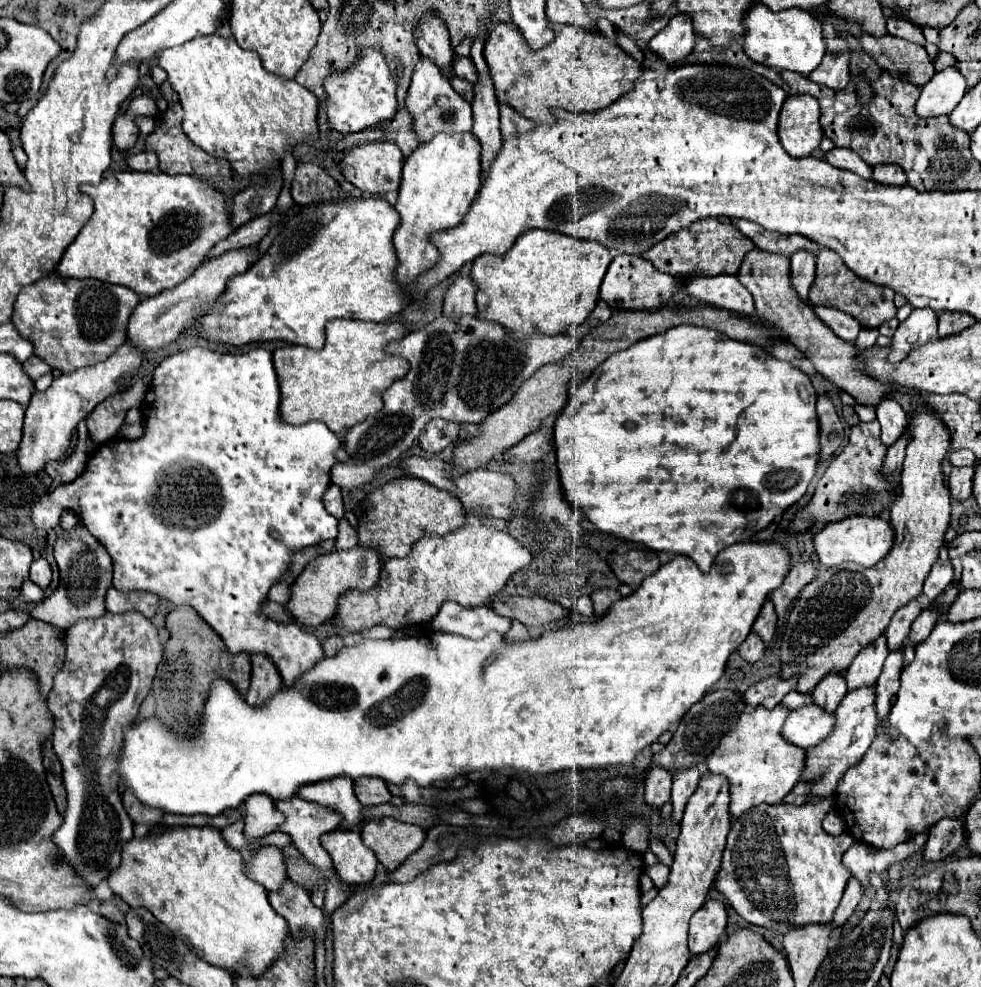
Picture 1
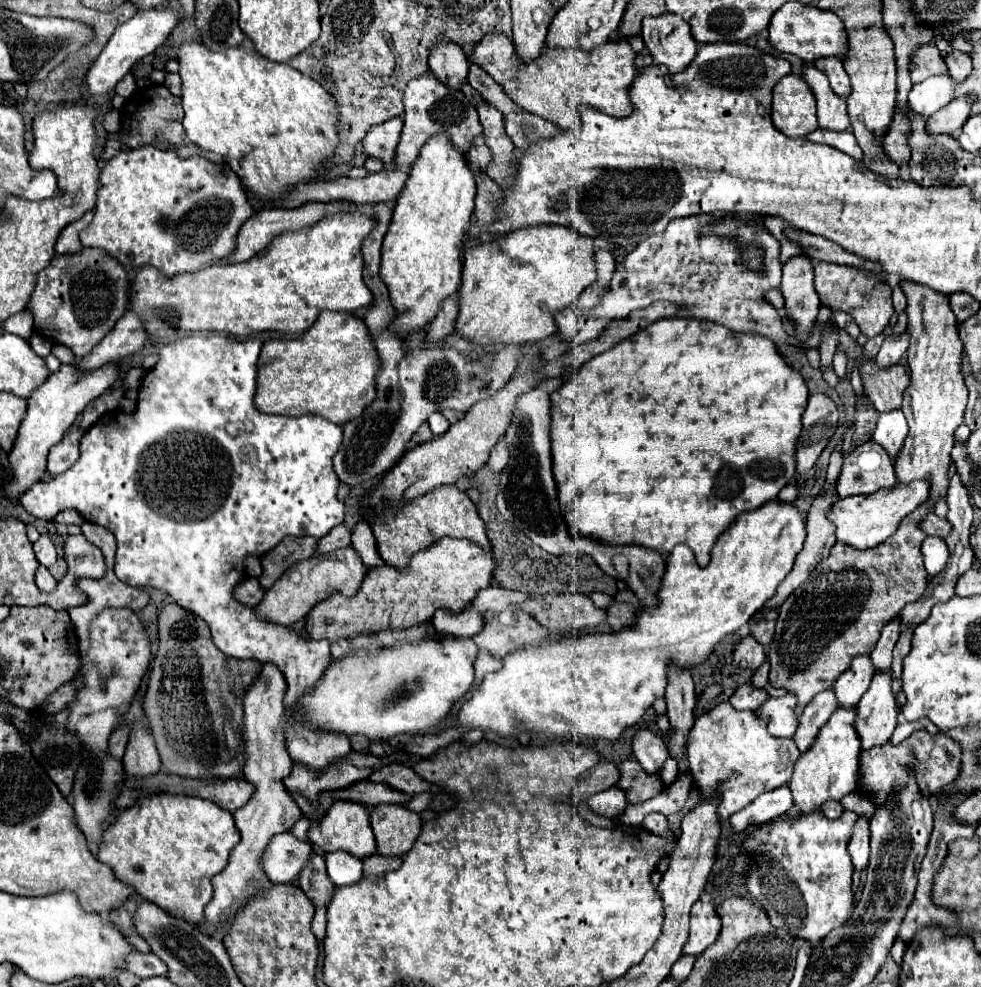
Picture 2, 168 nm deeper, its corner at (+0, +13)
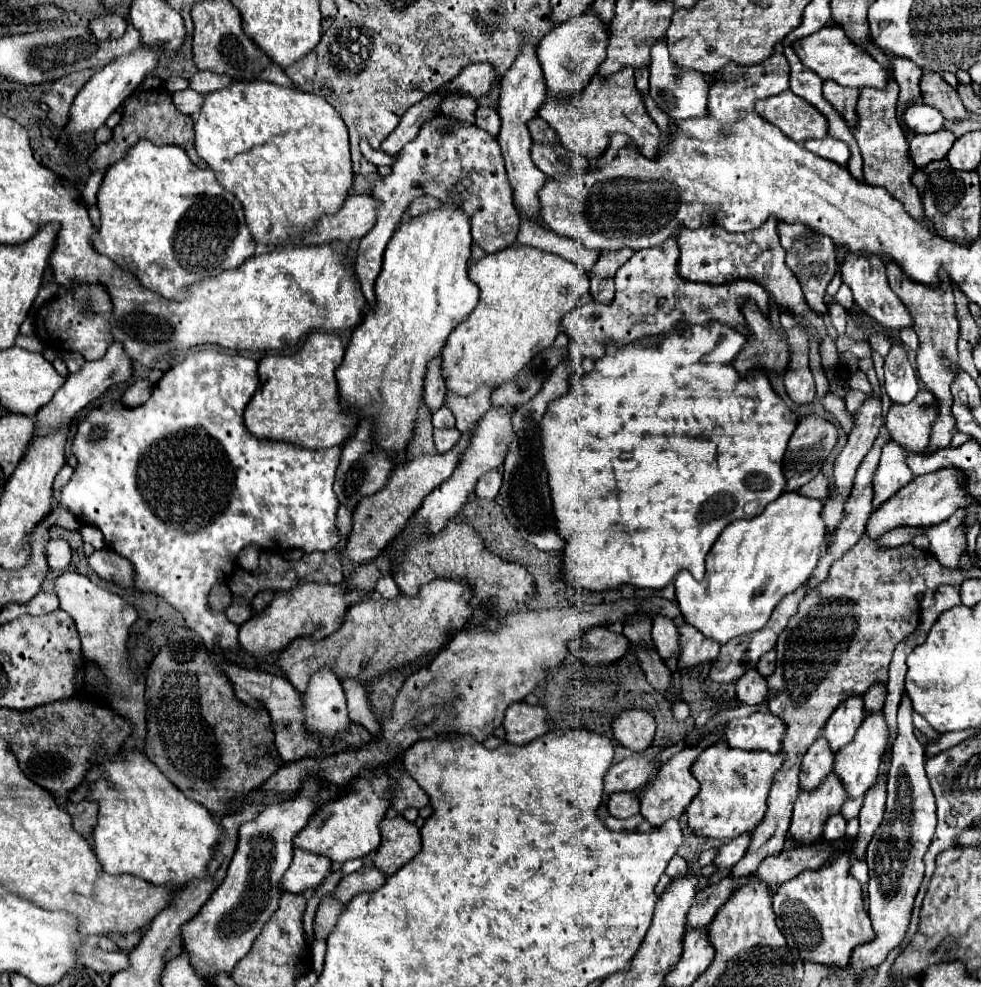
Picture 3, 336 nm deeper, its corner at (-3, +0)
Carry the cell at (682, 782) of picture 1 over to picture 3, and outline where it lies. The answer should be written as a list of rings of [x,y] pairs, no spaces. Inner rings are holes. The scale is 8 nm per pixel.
[[[663,615],[653,617],[653,641],[661,657],[667,657],[671,653],[679,655],[679,633],[671,619],[663,619]]]

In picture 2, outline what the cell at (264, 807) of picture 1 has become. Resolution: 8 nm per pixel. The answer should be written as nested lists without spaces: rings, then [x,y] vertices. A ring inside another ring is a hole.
[[[266,662],[262,664],[262,670],[252,682],[252,686],[248,688],[248,692],[244,694],[244,734],[248,742],[246,756],[249,757],[246,757],[243,775],[247,781],[254,784],[254,794],[248,800],[248,804],[244,804],[242,808],[234,812],[234,820],[236,820],[242,840],[236,846],[236,850],[232,850],[228,866],[212,880],[214,898],[206,910],[208,924],[228,914],[228,906],[232,906],[232,902],[236,902],[236,898],[244,894],[244,886],[250,880],[256,880],[256,884],[264,888],[266,878],[264,878],[264,872],[260,870],[260,854],[264,852],[266,844],[270,842],[274,834],[286,832],[296,820],[302,818],[300,808],[283,783],[284,778],[290,774],[292,760],[288,758],[284,738],[278,732],[274,732],[284,714],[284,704],[282,704],[284,692],[286,692],[286,678],[282,676],[280,668]]]

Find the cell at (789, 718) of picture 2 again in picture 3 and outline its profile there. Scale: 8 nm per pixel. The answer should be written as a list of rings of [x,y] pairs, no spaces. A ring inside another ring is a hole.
[[[757,711],[745,719],[733,719],[723,735],[729,747],[747,751],[779,753],[779,739],[783,739],[783,721],[769,711]]]

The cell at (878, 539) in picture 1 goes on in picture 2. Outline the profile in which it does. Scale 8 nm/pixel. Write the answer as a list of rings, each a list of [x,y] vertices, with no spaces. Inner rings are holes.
[[[916,480],[906,484],[898,484],[888,490],[878,490],[878,494],[868,494],[868,496],[850,496],[844,500],[838,500],[832,504],[828,512],[828,520],[836,526],[836,540],[842,544],[848,544],[856,550],[870,550],[880,546],[886,538],[890,538],[904,516],[914,512],[922,502],[928,498],[928,482],[926,480]]]

